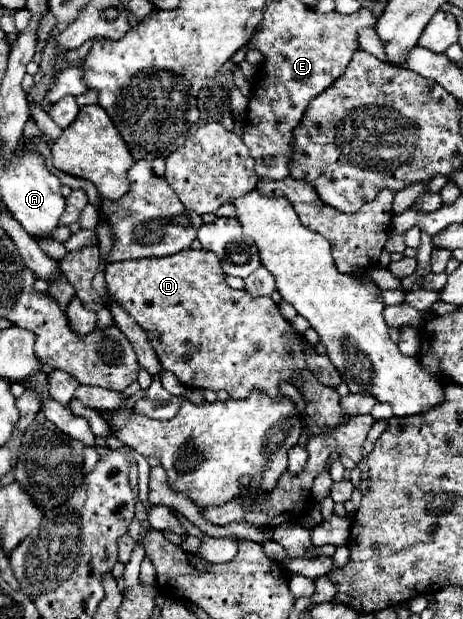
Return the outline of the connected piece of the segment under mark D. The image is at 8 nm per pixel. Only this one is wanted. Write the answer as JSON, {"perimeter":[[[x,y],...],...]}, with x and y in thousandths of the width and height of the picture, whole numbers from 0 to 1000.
{"perimeter":[[[393,404],[354,417],[302,417],[242,423],[225,436],[233,472],[255,485],[268,501],[320,536],[324,556],[354,598],[371,601],[406,627],[454,627],[488,630],[501,643],[527,643],[544,627],[562,627],[583,640],[596,640],[600,620],[626,614],[631,601],[657,611],[657,646],[661,672],[674,682],[670,701],[704,698],[747,679],[752,672],[734,662],[734,640],[721,627],[695,624],[678,604],[661,595],[652,578],[657,543],[635,536],[622,517],[600,504],[600,494],[579,478],[540,478],[531,468],[505,468],[484,456],[475,417],[445,404]]]}

